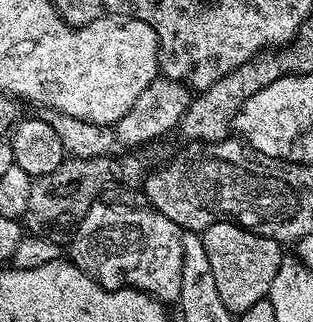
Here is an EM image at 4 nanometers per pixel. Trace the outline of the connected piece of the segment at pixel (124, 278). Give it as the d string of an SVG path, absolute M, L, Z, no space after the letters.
M97 203L86 211L86 215L76 226L72 237L72 254L70 260L73 265L96 278L105 289L140 289L148 293L161 303L179 302L182 291L182 230L166 215L157 213L151 207L144 209L119 209L116 205Z

